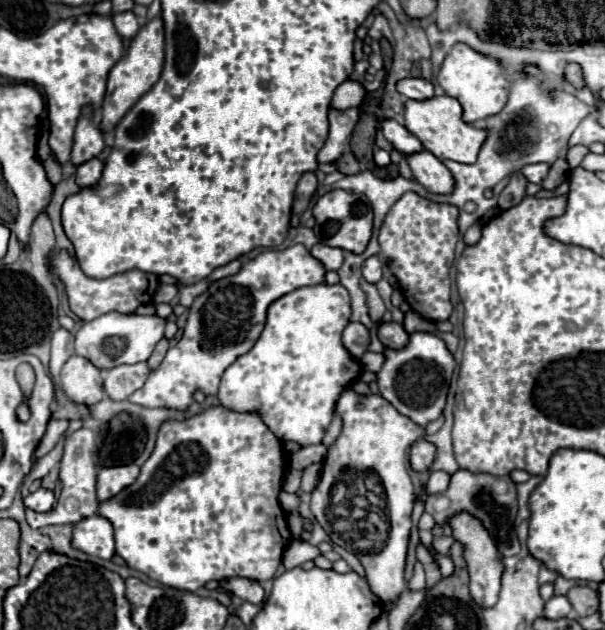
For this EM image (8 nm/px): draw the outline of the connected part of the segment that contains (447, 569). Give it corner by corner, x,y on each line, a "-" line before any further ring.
429,549
429,553
433,555
435,563
439,565
439,569
441,569
441,575
443,575
443,577
449,577
449,575
453,575
453,571
455,571
455,565
453,565
453,561
451,561
447,555
441,555
441,553
437,553
435,549

